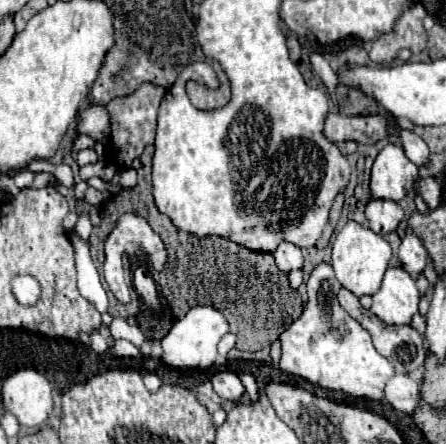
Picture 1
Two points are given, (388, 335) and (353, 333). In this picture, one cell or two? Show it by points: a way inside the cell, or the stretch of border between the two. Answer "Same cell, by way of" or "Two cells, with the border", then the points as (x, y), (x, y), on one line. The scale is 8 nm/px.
Two cells, with the border (342, 287), (339, 293), (336, 293), (339, 304), (351, 318), (357, 320), (369, 332), (375, 350), (391, 362), (396, 373)

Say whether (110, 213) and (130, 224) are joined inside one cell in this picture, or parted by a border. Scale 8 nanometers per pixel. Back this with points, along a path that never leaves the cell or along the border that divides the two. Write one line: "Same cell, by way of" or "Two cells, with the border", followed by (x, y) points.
Two cells, with the border (109, 291), (104, 277), (105, 240), (115, 229), (121, 216), (128, 213), (143, 216)

